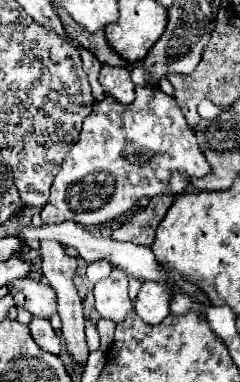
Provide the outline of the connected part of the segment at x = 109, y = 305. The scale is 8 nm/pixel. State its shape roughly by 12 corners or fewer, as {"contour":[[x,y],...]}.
{"contour":[[126,272],[94,286],[96,310],[120,322],[132,310]]}

